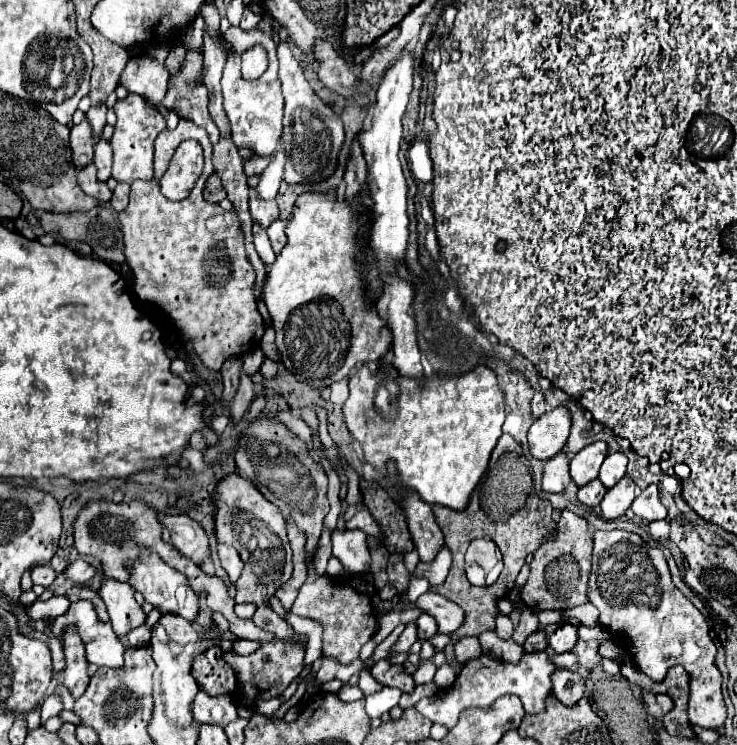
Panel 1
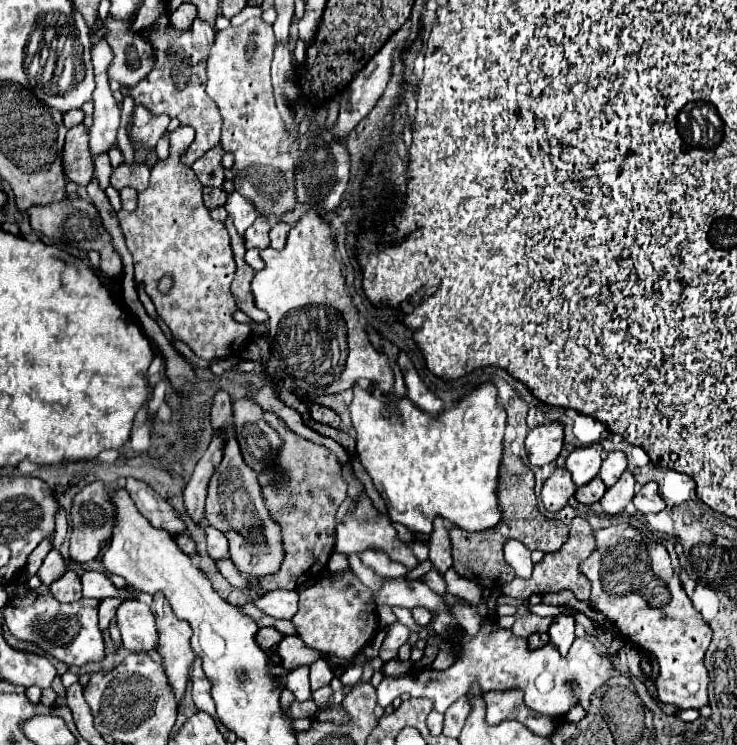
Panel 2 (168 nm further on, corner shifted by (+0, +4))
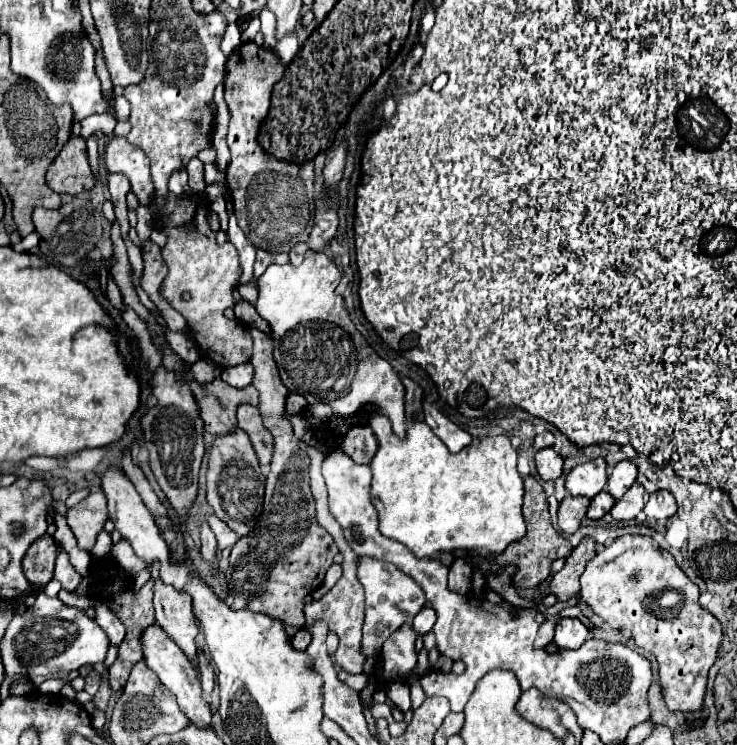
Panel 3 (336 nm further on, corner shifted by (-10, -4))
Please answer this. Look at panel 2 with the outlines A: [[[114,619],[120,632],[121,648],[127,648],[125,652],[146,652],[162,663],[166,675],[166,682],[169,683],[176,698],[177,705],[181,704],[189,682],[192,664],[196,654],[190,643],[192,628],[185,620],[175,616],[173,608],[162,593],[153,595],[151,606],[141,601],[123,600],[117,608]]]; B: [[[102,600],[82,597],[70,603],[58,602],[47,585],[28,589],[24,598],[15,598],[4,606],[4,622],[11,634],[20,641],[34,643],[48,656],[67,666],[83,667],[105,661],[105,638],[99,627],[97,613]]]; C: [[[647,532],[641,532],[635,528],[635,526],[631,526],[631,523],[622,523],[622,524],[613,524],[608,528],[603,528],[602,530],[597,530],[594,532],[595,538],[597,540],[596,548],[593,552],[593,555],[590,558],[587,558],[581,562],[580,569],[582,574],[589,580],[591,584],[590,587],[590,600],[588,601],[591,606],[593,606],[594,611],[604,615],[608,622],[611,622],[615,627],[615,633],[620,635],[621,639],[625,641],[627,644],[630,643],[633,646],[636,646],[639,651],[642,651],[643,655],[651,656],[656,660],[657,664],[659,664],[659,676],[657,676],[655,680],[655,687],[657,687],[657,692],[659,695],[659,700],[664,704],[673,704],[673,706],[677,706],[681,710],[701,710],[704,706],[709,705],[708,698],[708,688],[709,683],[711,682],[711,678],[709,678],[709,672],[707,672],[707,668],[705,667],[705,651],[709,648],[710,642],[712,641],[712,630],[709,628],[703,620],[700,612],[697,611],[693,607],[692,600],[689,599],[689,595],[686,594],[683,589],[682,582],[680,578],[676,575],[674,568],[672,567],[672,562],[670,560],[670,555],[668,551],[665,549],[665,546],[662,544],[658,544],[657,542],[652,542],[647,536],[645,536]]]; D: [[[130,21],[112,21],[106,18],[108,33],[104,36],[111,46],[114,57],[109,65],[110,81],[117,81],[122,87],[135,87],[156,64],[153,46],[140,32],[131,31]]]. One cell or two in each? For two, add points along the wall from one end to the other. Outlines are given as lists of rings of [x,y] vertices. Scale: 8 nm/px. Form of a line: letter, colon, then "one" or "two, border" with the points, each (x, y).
A: two, border (150, 606), (157, 633), (154, 647), (155, 655)
B: one
C: one
D: one

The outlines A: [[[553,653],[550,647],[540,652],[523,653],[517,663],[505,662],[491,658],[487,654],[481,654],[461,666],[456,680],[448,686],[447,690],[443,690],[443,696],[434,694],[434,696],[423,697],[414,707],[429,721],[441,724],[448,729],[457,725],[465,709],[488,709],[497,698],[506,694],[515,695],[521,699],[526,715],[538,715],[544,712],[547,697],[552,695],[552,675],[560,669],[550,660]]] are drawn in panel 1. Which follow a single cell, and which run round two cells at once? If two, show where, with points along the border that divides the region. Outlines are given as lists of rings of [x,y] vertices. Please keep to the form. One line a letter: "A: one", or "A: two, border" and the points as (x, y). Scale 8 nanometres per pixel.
A: one

